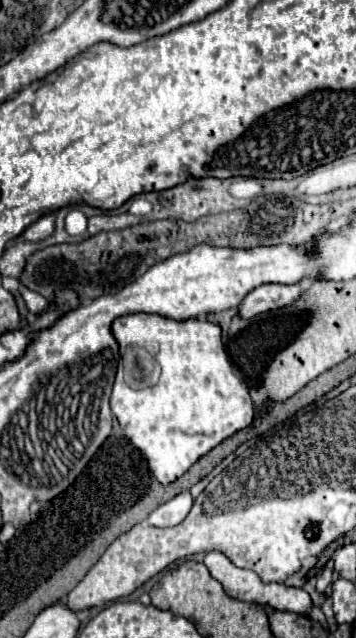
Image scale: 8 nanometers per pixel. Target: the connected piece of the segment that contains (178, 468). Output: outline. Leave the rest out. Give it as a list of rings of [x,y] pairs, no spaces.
[[[127,314],[113,322],[113,334],[119,342],[119,348],[131,344],[141,346],[151,352],[151,356],[161,366],[159,384],[145,390],[133,390],[125,384],[123,374],[117,374],[113,392],[111,392],[111,410],[117,416],[125,436],[135,448],[139,448],[149,464],[149,470],[161,484],[171,484],[181,478],[201,456],[219,446],[225,438],[235,432],[251,426],[255,410],[247,386],[233,374],[229,356],[221,340],[221,328],[207,320],[185,320],[175,322],[171,318],[161,318],[155,314]]]

